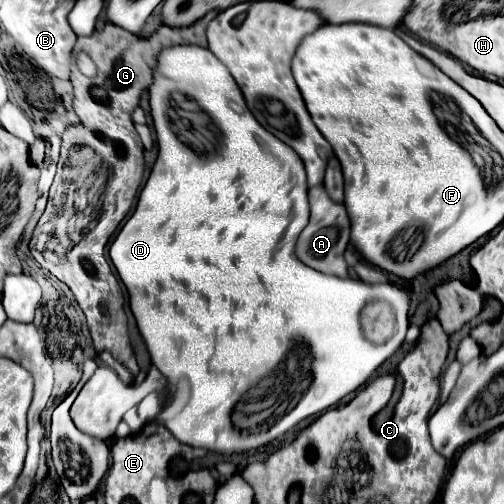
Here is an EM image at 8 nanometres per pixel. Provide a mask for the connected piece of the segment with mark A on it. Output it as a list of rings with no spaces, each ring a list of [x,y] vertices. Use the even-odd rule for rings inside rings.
[[[315,186],[309,190],[309,204],[311,204],[311,218],[297,240],[297,248],[295,248],[297,258],[313,270],[347,278],[347,264],[343,252],[349,242],[349,218],[345,206],[333,202],[323,186]]]

